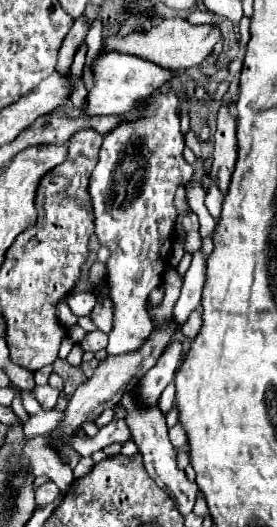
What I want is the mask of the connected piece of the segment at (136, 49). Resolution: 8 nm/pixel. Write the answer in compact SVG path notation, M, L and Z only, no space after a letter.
M168 18L160 20L152 28L144 32L130 32L126 36L108 36L102 40L100 52L120 52L150 60L162 68L170 70L186 70L198 66L212 50L214 44L220 40L220 30L214 26L192 26L184 18Z

